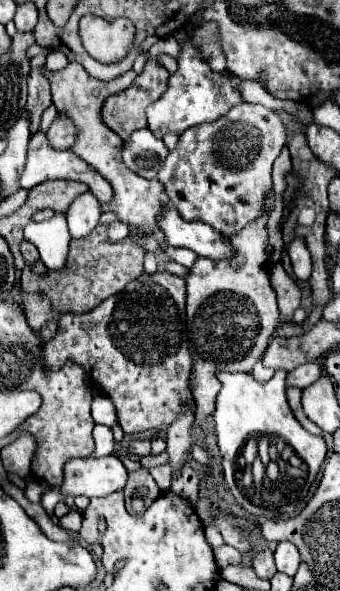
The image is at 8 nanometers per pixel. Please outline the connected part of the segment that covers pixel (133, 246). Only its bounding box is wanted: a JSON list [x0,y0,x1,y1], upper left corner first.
[20,224,144,312]

